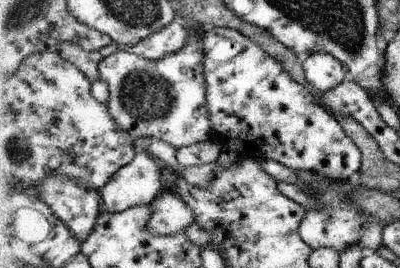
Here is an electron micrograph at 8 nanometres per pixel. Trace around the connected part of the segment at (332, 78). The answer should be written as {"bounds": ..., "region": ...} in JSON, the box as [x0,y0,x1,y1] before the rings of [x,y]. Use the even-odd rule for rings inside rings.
{"bounds":[302,51,348,92],"region":[[[313,51],[302,61],[302,65],[305,78],[323,92],[348,79],[348,71],[343,62],[326,52]]]}

